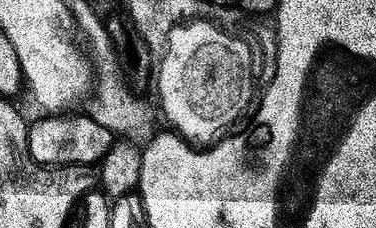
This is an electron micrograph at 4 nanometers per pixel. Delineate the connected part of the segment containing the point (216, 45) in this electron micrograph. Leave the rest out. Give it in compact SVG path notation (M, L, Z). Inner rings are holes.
M201 19L170 30L155 72L160 113L162 110L168 125L182 139L195 146L214 143L246 110L253 96L253 58L248 44Z

